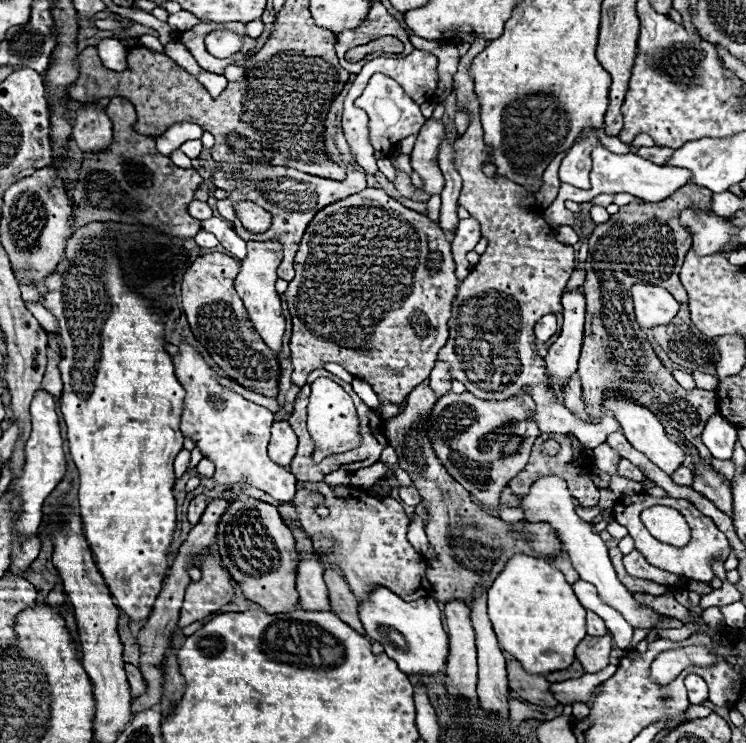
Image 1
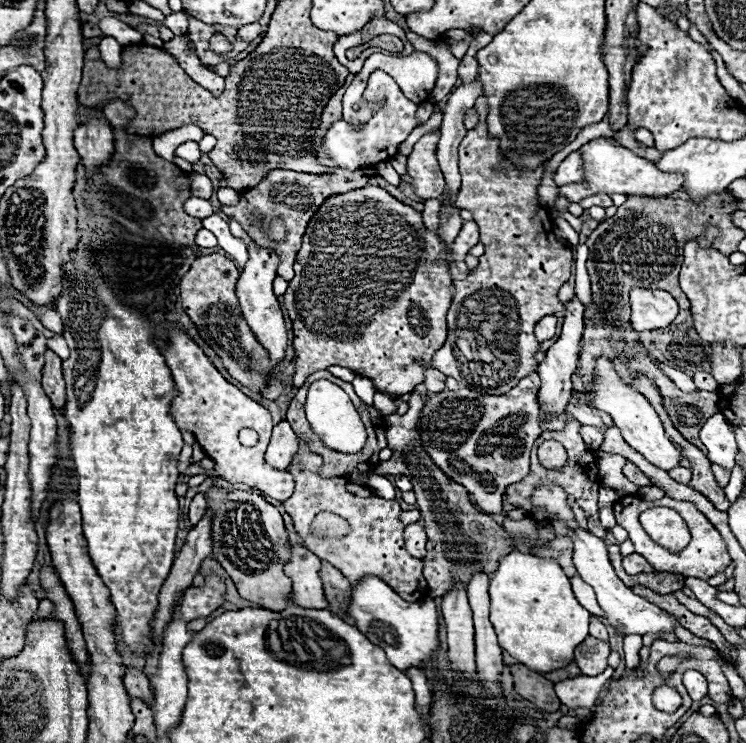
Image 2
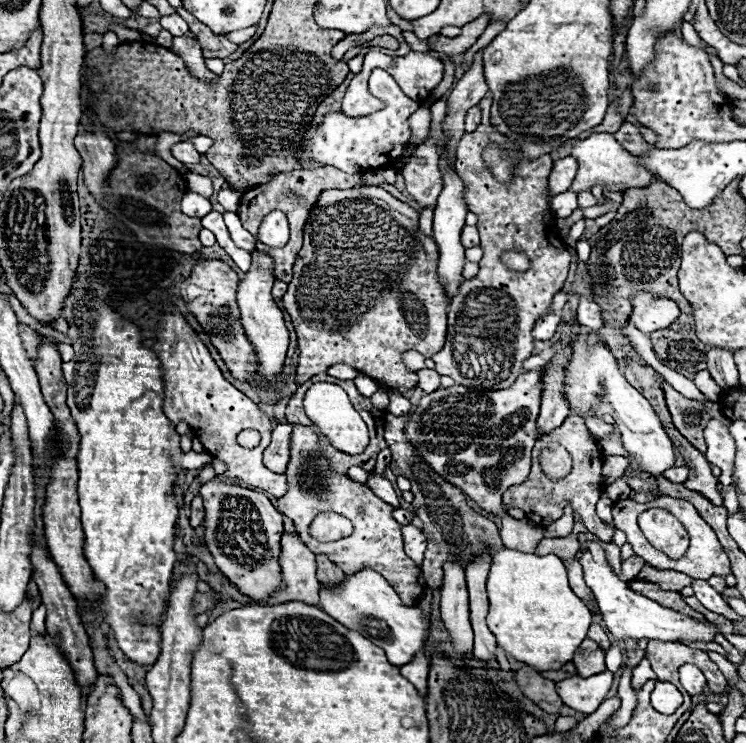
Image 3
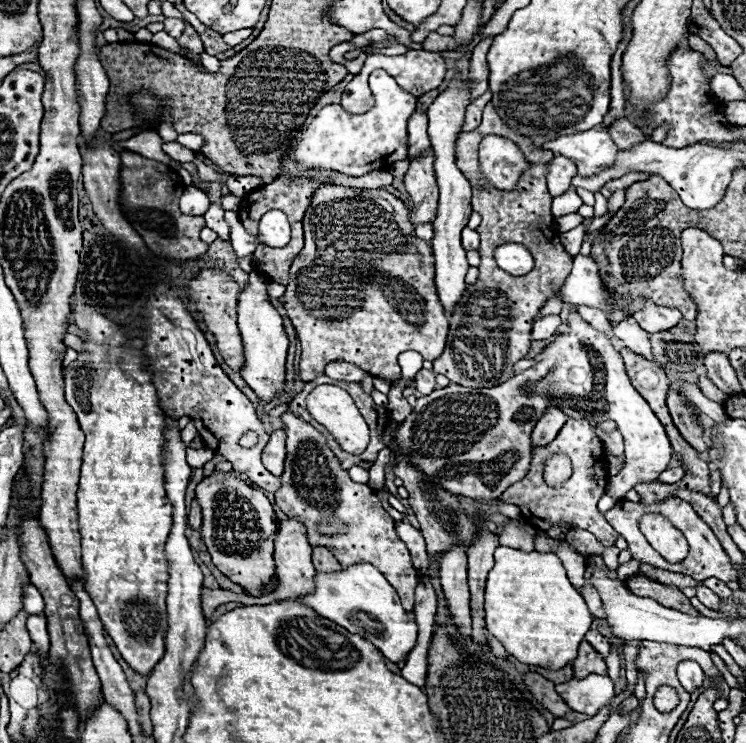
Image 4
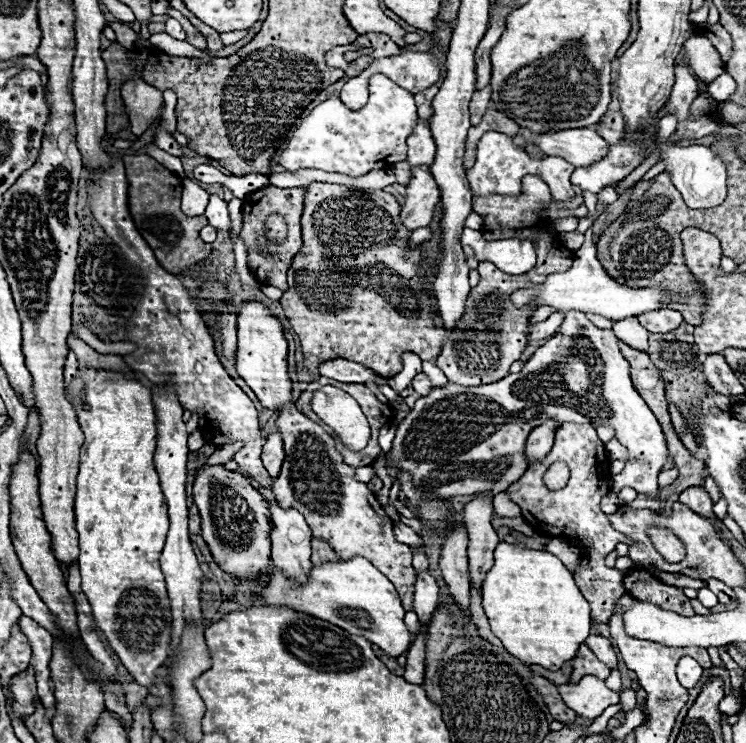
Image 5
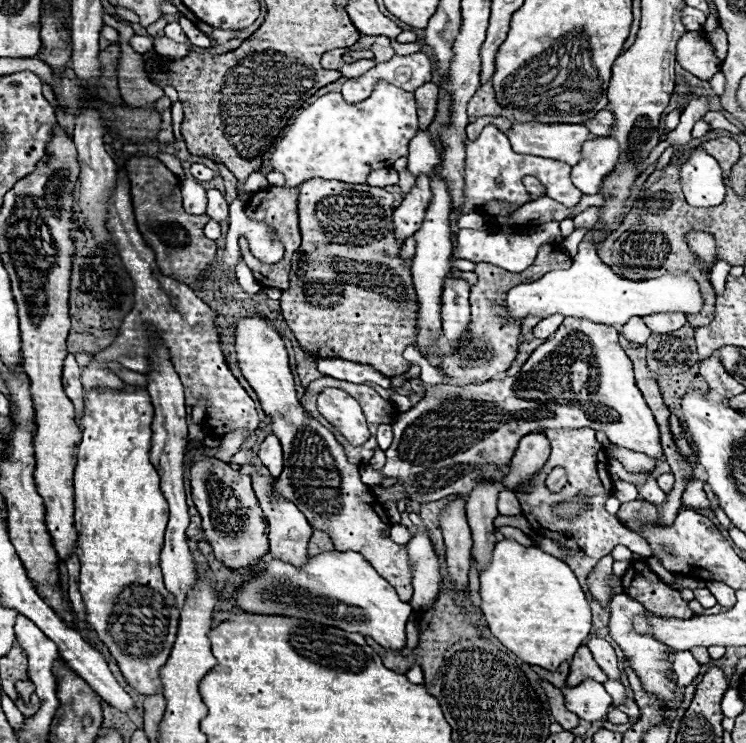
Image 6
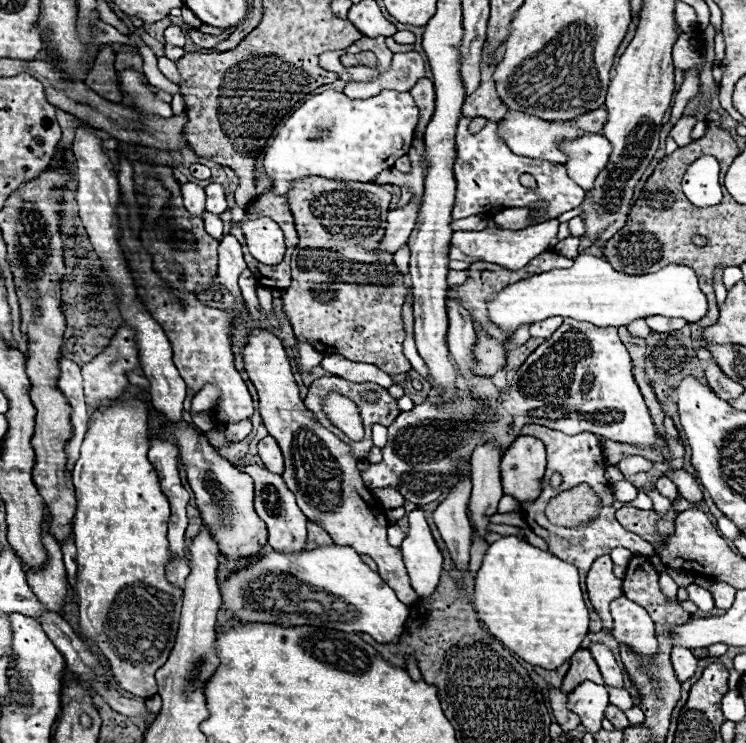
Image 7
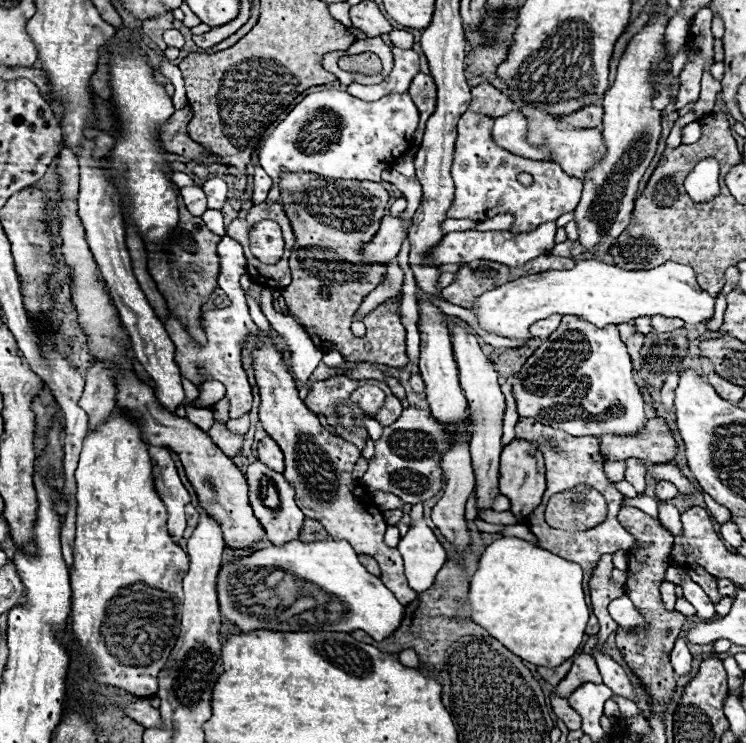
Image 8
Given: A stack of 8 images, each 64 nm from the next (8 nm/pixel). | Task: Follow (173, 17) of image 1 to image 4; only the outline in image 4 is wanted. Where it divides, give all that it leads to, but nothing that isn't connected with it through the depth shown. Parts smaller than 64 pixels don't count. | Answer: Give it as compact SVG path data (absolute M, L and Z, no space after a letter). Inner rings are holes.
M166 18L164 20L164 30L174 36L174 38L180 38L182 32L186 30L186 22L184 20L178 20L178 18Z

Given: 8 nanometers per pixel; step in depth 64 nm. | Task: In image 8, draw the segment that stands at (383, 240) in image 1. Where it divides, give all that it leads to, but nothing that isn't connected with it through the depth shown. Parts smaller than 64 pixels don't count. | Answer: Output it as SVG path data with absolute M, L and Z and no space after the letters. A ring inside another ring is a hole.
M282 174L280 176L280 186L282 186L282 204L284 212L290 218L294 236L296 236L296 246L292 248L290 256L290 270L292 270L292 284L282 290L282 298L286 300L290 316L304 326L308 336L318 336L320 340L316 342L318 348L324 352L328 348L338 350L348 362L372 362L372 364L382 364L386 368L404 368L408 364L406 358L406 332L402 330L400 324L400 296L388 298L384 304L374 308L364 316L366 324L366 334L362 338L354 336L350 330L350 324L354 322L354 314L358 312L360 304L364 298L384 282L388 268L384 264L376 266L364 266L364 258L360 256L360 248L376 232L380 230L384 208L388 204L388 192L382 188L378 182L368 182L368 180L332 180L324 178L318 174Z

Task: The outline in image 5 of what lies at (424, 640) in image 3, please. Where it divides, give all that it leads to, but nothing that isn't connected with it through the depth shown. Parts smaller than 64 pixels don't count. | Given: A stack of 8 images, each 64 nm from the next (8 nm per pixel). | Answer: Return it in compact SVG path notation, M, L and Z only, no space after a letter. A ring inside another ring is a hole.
M356 556L352 560L328 562L322 568L312 568L312 572L308 574L308 582L298 586L298 588L294 586L294 580L288 580L280 570L274 570L270 580L268 580L268 586L258 596L258 600L262 600L264 606L288 606L288 608L306 612L314 618L332 622L334 626L340 626L340 628L348 630L350 634L360 634L392 658L402 656L412 644L412 634L410 634L408 626L404 624L406 610L400 604L396 588L386 580L386 576L382 572L378 572L362 556ZM344 608L366 610L366 614L370 618L364 618L364 622L366 620L370 620L370 622L356 624L354 620L346 620L340 614L340 610L344 610Z

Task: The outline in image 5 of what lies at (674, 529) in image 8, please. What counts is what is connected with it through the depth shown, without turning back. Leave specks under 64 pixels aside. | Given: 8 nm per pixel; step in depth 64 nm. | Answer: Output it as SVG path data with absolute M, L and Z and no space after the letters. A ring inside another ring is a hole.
M568 312L564 324L560 326L560 332L536 350L522 372L508 374L500 382L484 386L464 388L450 382L444 388L432 388L428 396L416 400L414 408L408 412L402 424L398 424L392 450L388 452L390 466L394 470L410 472L414 476L414 486L422 486L438 494L440 498L476 496L484 492L500 494L506 492L506 488L520 480L520 476L526 472L528 462L522 454L522 448L526 446L528 434L538 424L544 424L550 418L576 424L588 422L594 426L612 424L616 430L616 438L628 448L630 460L636 460L626 462L626 468L620 474L612 476L612 492L618 494L624 486L630 486L636 492L658 496L656 478L668 460L668 446L656 416L632 386L628 362L620 354L616 342L618 338L612 330L596 328L582 312ZM542 366L546 368L542 370ZM488 402L494 402L500 408L488 408Z

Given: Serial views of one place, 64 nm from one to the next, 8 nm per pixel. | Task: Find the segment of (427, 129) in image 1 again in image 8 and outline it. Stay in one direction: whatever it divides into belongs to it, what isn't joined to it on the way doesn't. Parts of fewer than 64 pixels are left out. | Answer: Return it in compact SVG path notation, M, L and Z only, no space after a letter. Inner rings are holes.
M386 214L380 226L380 232L374 236L372 242L368 242L364 246L364 256L370 258L368 264L388 264L388 260L392 260L398 252L400 246L404 242L404 238L408 236L408 226L402 224L402 214Z

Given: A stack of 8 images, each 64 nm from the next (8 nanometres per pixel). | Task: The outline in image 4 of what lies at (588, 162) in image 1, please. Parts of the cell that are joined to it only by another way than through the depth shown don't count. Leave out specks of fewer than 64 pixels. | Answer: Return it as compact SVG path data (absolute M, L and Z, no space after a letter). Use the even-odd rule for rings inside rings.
M556 156L550 166L548 166L548 184L550 184L550 194L560 196L570 188L572 176L576 174L576 164L564 156Z

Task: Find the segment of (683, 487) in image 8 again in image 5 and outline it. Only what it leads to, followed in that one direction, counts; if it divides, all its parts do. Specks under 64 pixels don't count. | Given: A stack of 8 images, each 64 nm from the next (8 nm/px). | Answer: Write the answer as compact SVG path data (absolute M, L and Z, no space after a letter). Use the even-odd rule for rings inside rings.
M688 488L688 490L684 490L682 496L680 496L680 502L682 502L682 504L688 504L688 508L692 508L696 514L706 516L706 520L712 522L712 526L716 528L716 532L718 532L718 536L724 540L724 544L730 546L730 540L726 538L720 520L718 520L716 514L712 512L712 498L708 496L708 492L706 492L704 488Z

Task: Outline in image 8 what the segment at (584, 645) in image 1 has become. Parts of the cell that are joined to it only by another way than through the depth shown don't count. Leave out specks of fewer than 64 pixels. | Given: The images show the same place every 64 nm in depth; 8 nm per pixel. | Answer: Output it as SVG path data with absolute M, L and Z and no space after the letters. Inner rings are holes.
M576 654L572 658L572 668L566 674L566 678L556 686L556 694L568 698L578 686L582 686L584 682L602 682L602 676L598 672L598 666L594 662L594 658L590 654Z

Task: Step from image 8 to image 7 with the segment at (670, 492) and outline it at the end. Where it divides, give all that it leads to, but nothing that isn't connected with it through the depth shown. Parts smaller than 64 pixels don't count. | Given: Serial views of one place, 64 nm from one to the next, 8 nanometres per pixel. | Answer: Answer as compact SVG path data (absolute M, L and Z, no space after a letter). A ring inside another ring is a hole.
M662 476L662 478L656 482L656 488L660 490L662 496L668 496L670 500L674 500L674 498L678 496L678 488L676 488L676 484L674 484L668 476Z

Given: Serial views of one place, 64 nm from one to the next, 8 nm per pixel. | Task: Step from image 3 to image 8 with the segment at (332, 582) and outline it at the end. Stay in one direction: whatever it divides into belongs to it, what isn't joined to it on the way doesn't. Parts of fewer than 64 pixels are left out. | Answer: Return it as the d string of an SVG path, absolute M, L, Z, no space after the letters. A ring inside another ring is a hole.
M306 518L304 530L302 530L302 540L328 540L328 532L324 530L324 526L320 522Z

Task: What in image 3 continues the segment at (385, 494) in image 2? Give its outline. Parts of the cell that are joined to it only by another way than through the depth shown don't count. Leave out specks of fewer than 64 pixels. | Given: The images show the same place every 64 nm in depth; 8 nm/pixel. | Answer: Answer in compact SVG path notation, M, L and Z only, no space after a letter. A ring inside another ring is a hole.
M371 473L366 485L385 502L392 504L396 509L400 508L398 497L392 487L391 482L380 475Z

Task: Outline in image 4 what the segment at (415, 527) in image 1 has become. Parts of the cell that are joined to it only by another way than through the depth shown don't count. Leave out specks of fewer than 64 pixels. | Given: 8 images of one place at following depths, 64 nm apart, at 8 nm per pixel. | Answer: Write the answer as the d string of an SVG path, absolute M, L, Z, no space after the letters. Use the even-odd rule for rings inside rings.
M398 522L396 524L396 532L404 540L404 544L408 546L408 552L412 556L414 568L420 574L424 574L426 566L429 564L429 558L426 550L426 542L424 542L422 534L416 528L412 528L410 524L406 524L406 522Z

